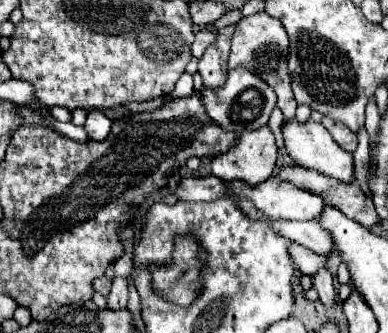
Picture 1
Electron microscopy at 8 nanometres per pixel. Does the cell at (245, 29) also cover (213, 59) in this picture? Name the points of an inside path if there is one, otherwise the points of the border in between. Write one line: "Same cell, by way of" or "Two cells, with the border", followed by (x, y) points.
Two cells, with the border (229, 69), (228, 60), (231, 52), (231, 37), (234, 33), (235, 25)

